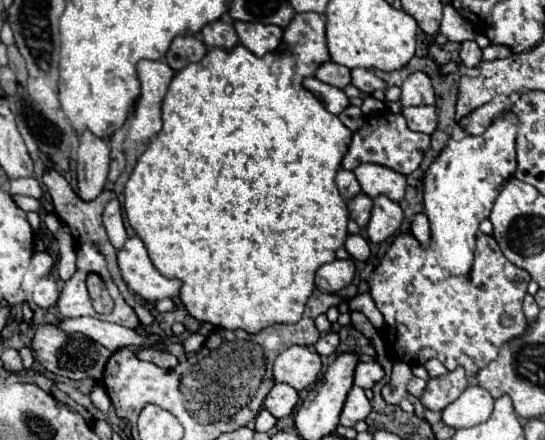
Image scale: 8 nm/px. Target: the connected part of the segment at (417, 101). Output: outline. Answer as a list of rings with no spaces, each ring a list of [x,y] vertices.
[[[423,72],[411,74],[401,86],[401,106],[427,106],[435,104],[435,92],[431,80]]]

